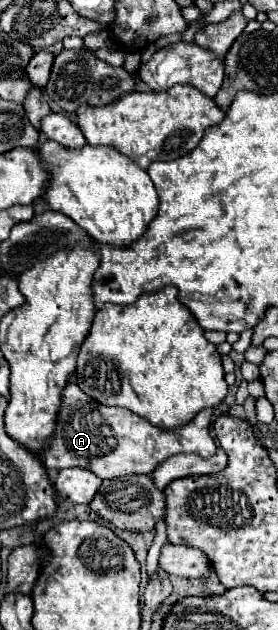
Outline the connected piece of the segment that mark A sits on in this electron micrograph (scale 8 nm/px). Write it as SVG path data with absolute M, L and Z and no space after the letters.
M68 383L62 391L62 409L56 413L54 435L46 443L44 465L48 471L82 467L96 473L100 479L124 477L134 473L152 473L152 469L164 459L176 453L196 453L210 457L216 451L216 443L210 435L214 411L200 411L194 419L178 429L160 429L150 425L140 415L122 407L106 407L88 397L76 383Z

